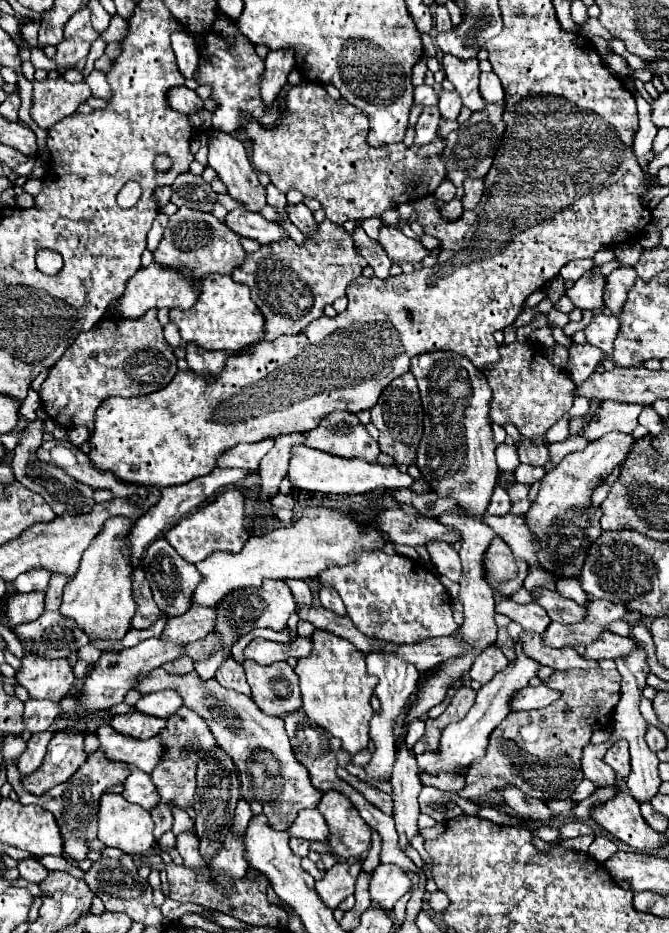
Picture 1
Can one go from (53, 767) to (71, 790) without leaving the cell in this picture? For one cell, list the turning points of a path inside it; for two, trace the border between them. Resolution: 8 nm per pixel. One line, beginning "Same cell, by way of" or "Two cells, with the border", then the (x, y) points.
Two cells, with the border (21, 780), (26, 791), (31, 792), (35, 796), (42, 796), (51, 788), (67, 782), (85, 763), (88, 757)

